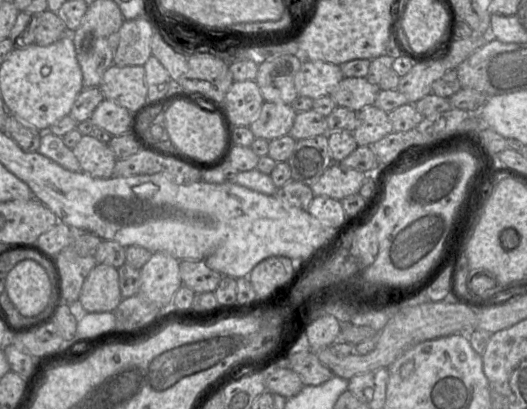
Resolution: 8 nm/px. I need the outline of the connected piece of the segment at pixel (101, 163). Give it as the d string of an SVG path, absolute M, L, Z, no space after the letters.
M84 135L72 151L83 172L99 178L114 176L117 158L107 143L102 143L90 135Z

